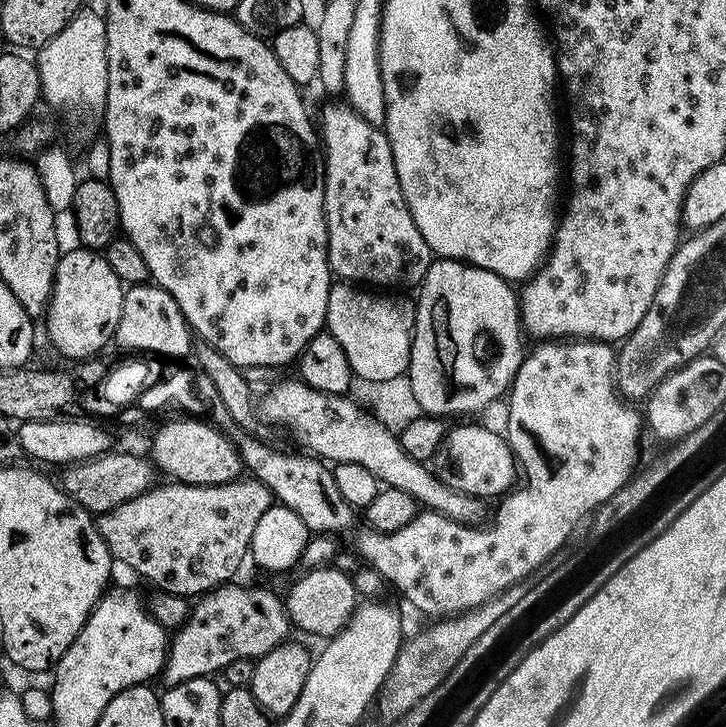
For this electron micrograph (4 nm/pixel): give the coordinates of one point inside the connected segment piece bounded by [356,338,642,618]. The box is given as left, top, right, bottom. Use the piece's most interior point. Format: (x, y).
(574, 441)

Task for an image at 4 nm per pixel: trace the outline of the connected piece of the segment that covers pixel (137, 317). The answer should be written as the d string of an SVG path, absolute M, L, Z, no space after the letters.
M115 238L102 249L106 262L110 262L110 270L118 274L121 284L131 286L124 293L122 302L122 318L118 322L115 343L124 348L133 348L136 354L155 354L160 358L166 356L184 356L193 351L194 336L185 320L178 302L172 295L152 280L150 266L146 266L146 258L138 254L138 246L134 246L127 238Z

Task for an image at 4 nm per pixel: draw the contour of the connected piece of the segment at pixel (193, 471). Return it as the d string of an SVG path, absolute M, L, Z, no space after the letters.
M181 415L181 420L168 420L152 436L150 459L157 469L165 472L165 477L182 484L225 484L241 479L242 463L240 451L234 440L227 436L216 424L204 418Z

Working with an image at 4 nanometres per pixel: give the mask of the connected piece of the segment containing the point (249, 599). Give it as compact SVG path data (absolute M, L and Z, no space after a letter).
M236 583L222 584L211 592L205 592L191 605L187 623L171 637L168 646L162 669L162 680L165 680L163 682L165 685L181 684L199 676L208 678L216 674L212 672L223 673L232 662L239 659L255 661L289 639L290 621L283 599L279 595L276 597L268 588L243 588Z

